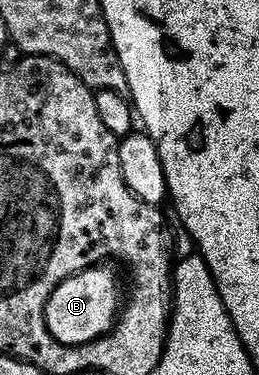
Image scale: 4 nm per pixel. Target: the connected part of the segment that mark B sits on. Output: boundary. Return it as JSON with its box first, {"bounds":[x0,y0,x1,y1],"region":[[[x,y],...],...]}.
{"bounds":[45,266,119,344],"region":[[[109,266],[85,268],[82,272],[71,274],[51,294],[45,303],[45,325],[47,330],[60,344],[86,344],[88,340],[97,340],[113,327],[119,311],[119,292],[117,296],[117,276]]]}

